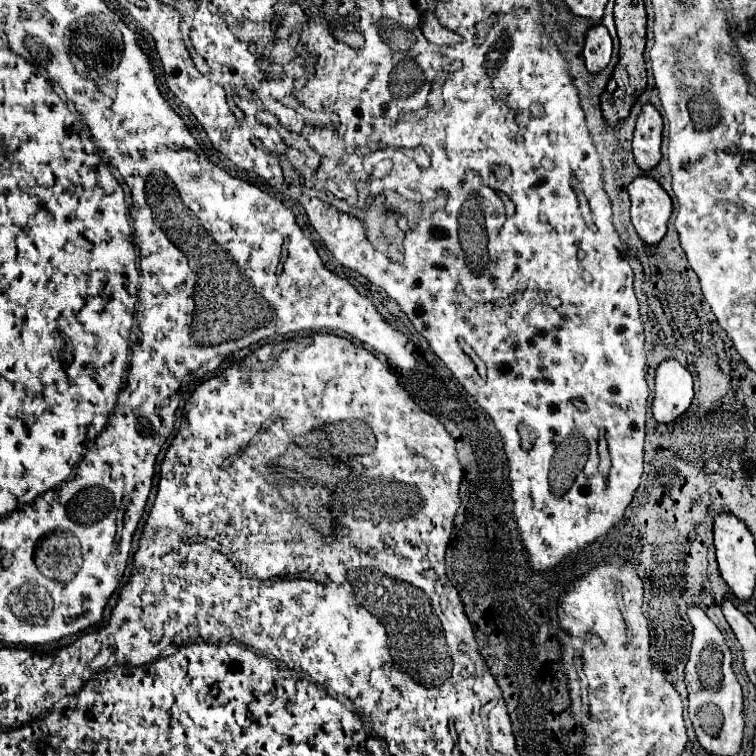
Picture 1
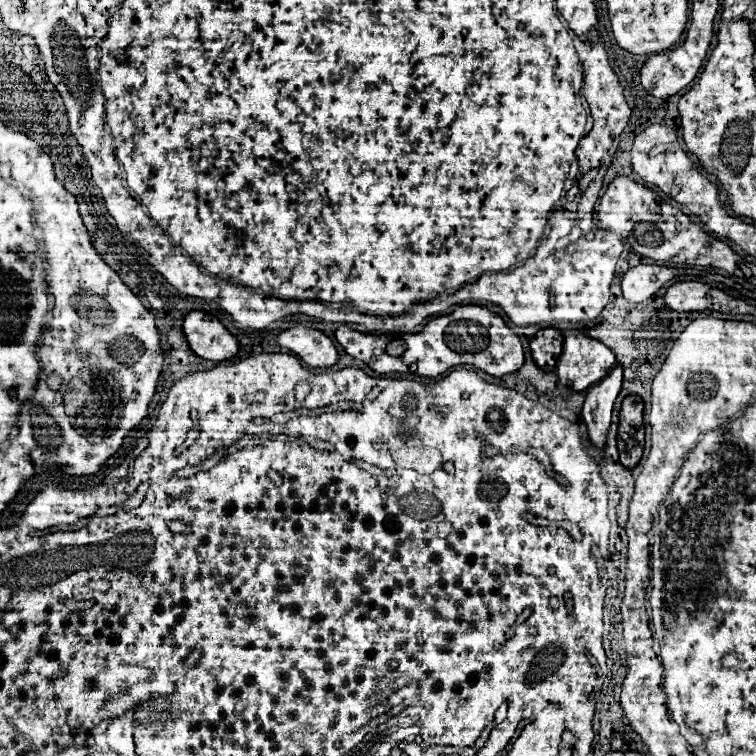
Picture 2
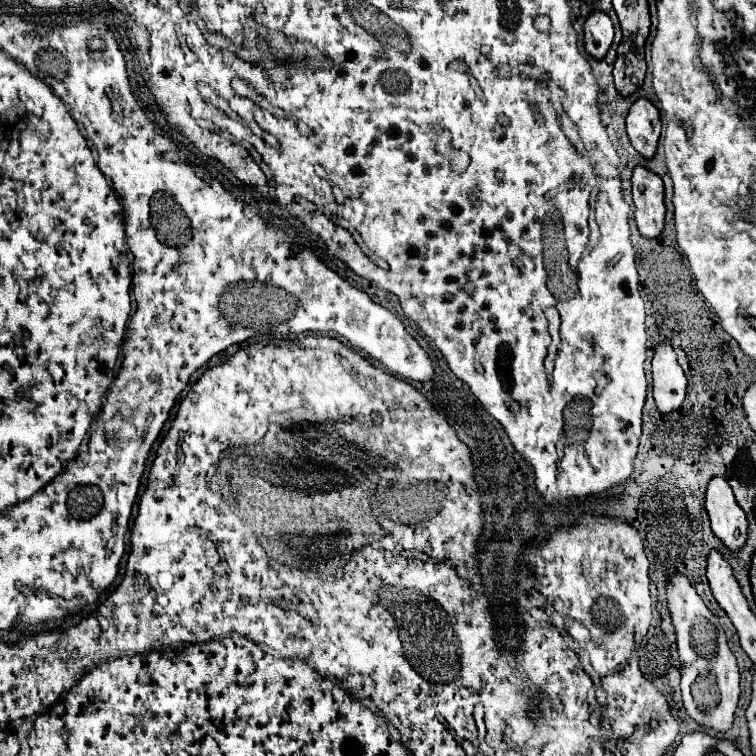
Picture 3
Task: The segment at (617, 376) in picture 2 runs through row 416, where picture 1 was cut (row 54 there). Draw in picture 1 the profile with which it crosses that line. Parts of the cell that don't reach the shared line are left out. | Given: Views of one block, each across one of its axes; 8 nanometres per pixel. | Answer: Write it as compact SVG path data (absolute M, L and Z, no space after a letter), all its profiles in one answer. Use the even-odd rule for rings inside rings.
M602 24L592 26L586 32L586 44L584 44L582 54L586 60L586 68L592 74L596 74L608 66L610 56L612 56L612 38Z

